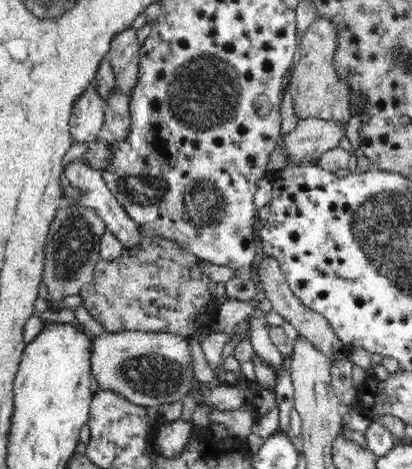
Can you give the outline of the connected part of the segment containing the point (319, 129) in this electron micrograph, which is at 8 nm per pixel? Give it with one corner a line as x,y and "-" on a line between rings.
300,119
294,130
284,137
287,162
317,161
323,153
339,145
345,127
333,120

